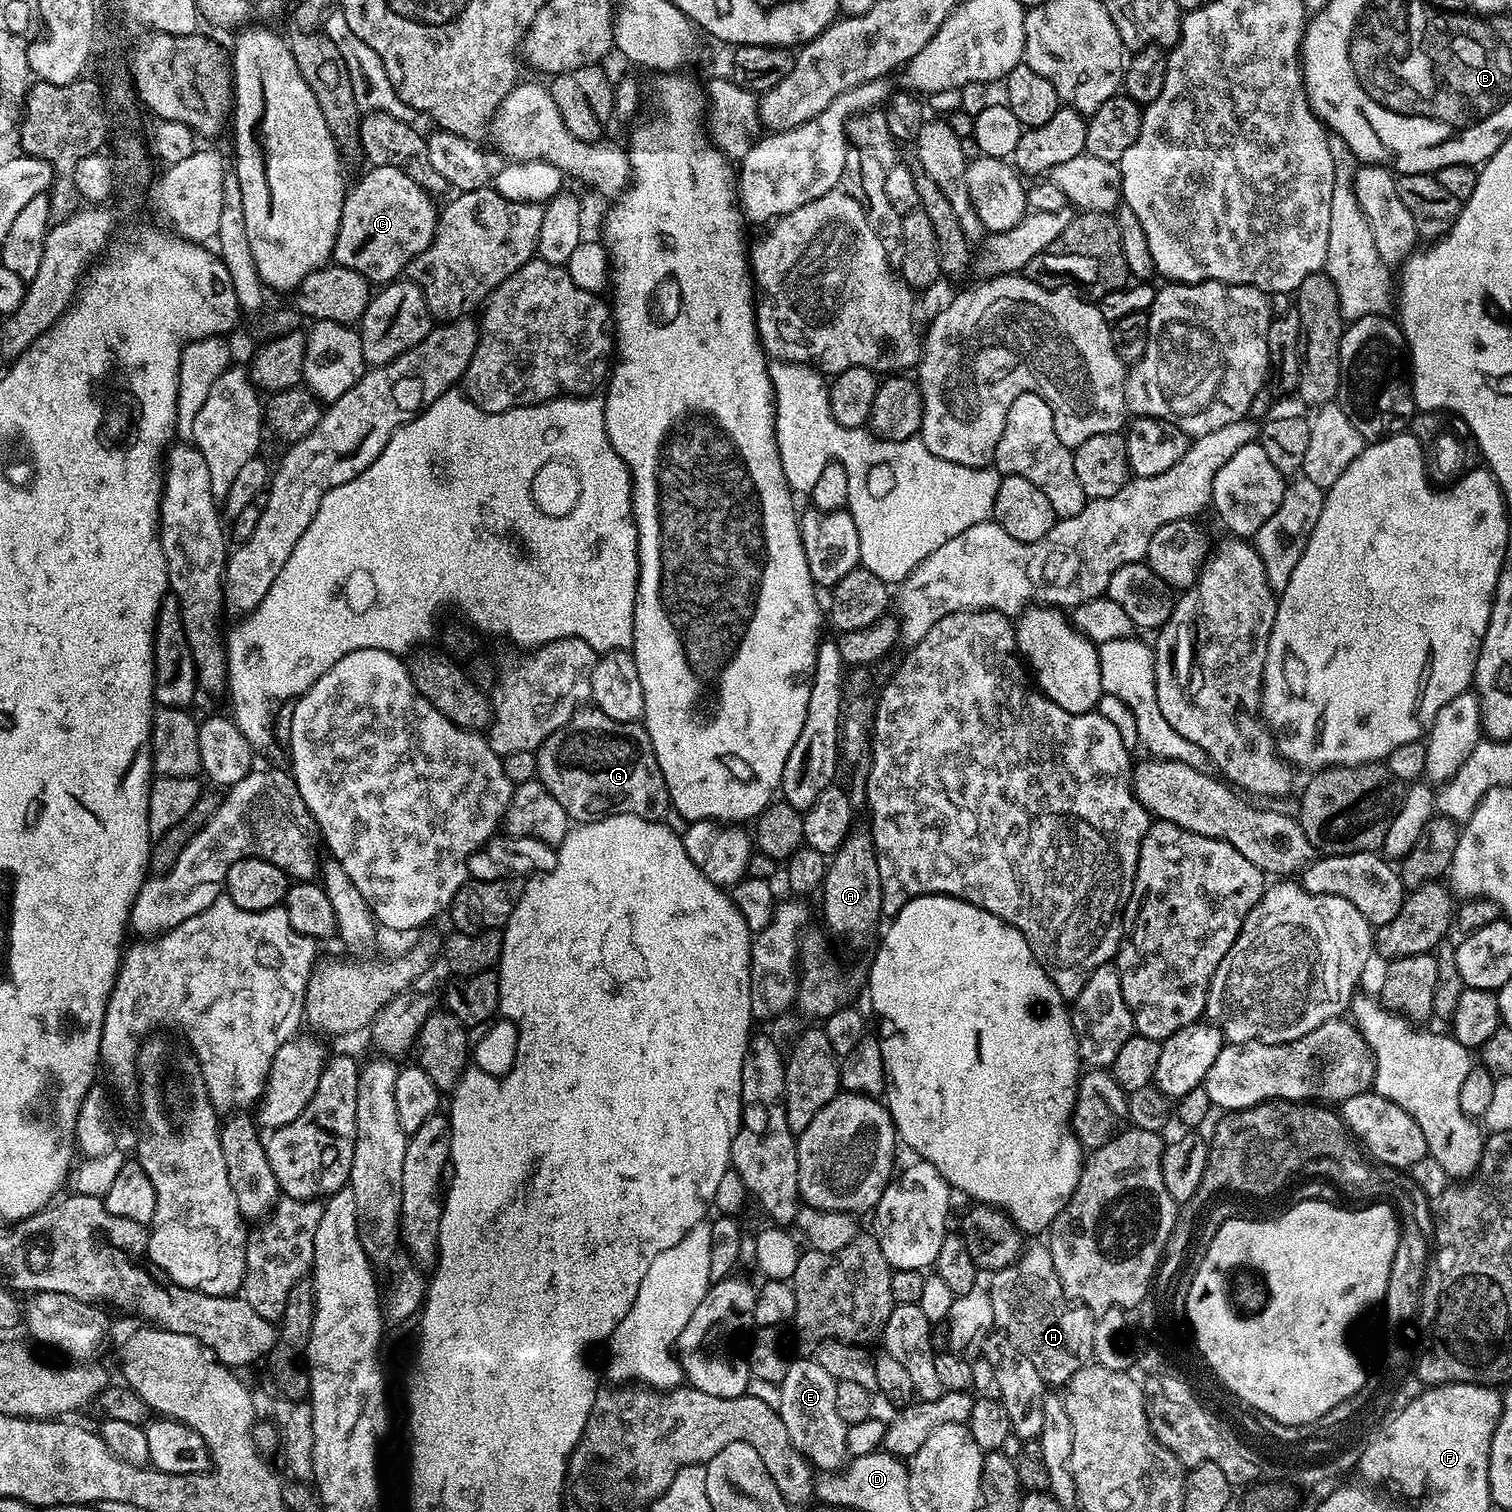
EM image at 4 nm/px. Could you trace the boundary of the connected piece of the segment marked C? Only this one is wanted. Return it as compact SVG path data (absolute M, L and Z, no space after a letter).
M394 166L369 167L367 171L353 188L351 185L347 189L332 260L357 271L373 285L383 286L397 279L409 262L432 244L438 204L432 201L433 193Z

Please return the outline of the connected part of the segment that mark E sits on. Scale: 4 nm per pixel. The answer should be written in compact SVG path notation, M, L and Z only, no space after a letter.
M816 1358L793 1359L788 1365L784 1380L778 1385L778 1411L786 1426L786 1434L790 1434L790 1442L804 1455L813 1469L824 1474L839 1473L849 1459L846 1446L848 1425L842 1418L838 1418L838 1406L834 1406L836 1381Z

